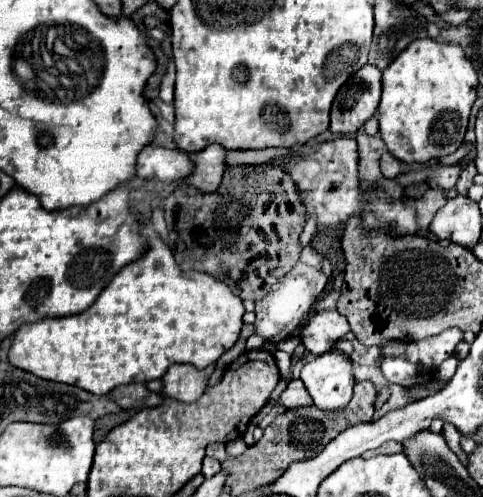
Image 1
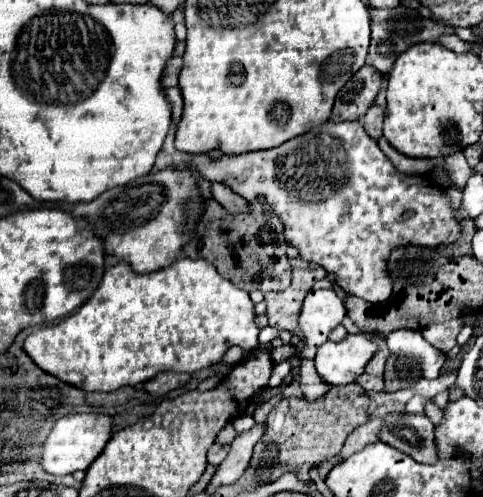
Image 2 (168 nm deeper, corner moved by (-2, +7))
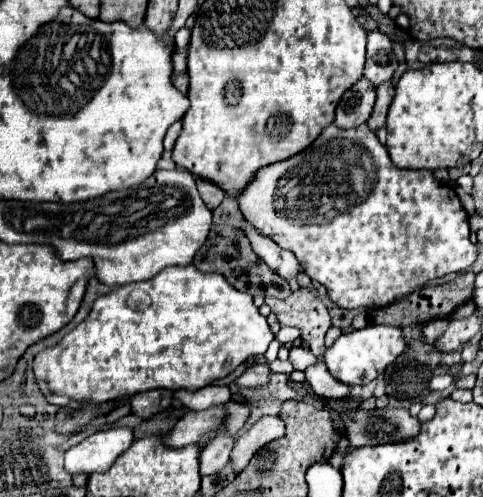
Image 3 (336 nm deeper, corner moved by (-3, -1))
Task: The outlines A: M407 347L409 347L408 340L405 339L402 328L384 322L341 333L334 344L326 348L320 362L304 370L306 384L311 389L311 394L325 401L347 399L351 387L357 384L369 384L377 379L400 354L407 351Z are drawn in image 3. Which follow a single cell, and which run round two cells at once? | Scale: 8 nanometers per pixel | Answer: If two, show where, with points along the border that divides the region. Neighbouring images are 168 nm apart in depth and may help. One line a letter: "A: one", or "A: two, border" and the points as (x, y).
A: two, border (321, 359), (335, 378), (351, 386)

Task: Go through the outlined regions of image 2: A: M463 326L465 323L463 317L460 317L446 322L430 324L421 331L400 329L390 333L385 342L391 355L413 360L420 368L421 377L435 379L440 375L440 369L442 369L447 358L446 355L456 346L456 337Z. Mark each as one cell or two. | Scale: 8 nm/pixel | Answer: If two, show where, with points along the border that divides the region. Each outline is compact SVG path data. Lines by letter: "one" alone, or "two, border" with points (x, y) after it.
A: two, border (421, 331), (421, 335), (445, 355)

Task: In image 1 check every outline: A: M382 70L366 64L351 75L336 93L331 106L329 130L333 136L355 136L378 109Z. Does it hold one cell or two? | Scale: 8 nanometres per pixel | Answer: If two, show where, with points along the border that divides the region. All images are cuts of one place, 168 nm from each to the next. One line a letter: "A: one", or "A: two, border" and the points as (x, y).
A: one

